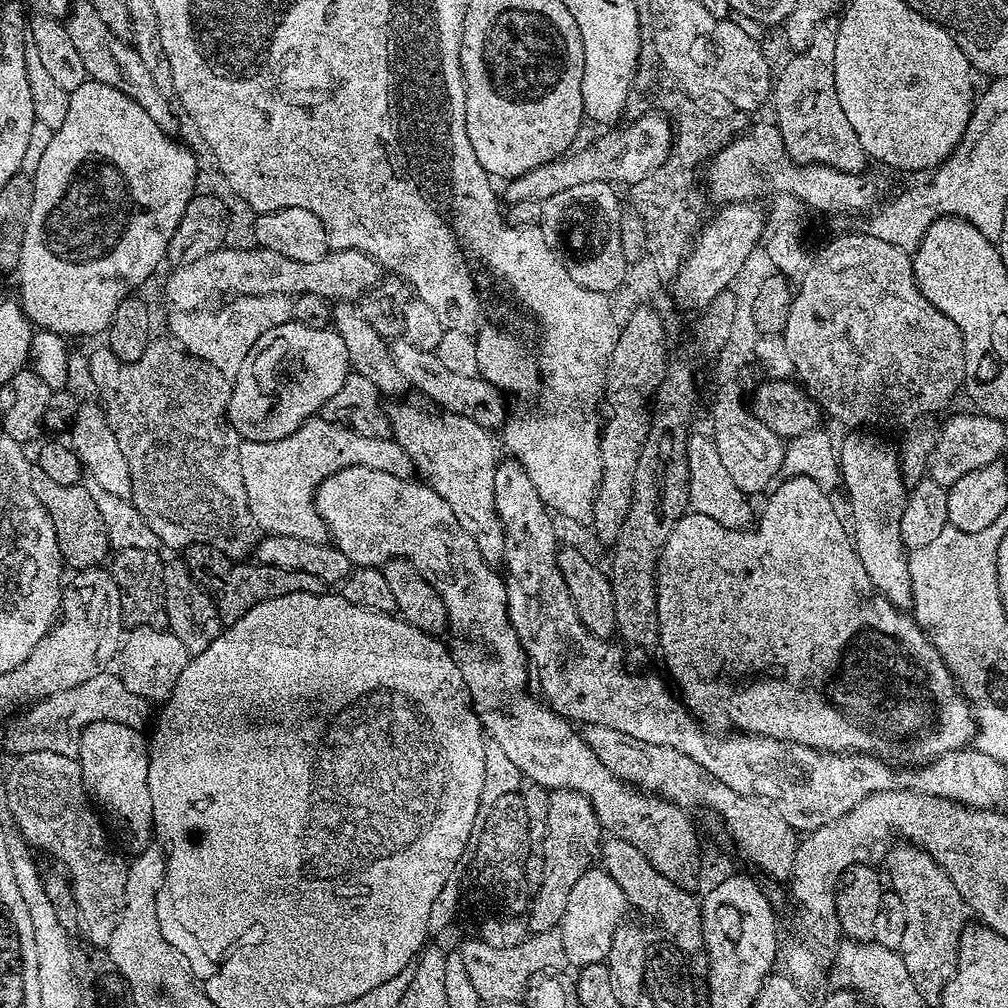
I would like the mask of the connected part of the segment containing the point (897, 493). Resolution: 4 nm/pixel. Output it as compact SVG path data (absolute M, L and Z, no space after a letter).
M852 430L847 433L848 437L838 448L838 463L840 466L840 479L842 488L848 491L848 504L852 507L852 524L850 520L850 535L852 543L856 545L856 553L866 566L866 574L870 574L870 582L878 592L884 596L892 605L901 610L913 607L912 600L912 578L910 566L908 565L909 553L902 542L902 512L908 501L909 489L906 487L904 470L900 462L897 449L891 448L884 440L879 440L879 435L865 434L860 430Z

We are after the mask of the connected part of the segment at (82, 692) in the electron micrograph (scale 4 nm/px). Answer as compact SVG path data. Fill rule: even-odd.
M111 671L103 672L98 674L98 678L90 678L90 682L82 682L82 686L74 686L45 700L37 700L20 714L25 716L17 715L11 721L13 724L8 732L8 748L16 756L53 752L76 758L80 755L80 739L86 726L105 720L144 730L147 729L148 711L148 701L138 698L138 694L130 694L119 675Z

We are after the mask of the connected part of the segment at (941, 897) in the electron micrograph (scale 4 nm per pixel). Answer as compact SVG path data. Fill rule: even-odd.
M893 847L886 856L891 891L897 892L906 906L906 934L902 934L898 951L906 962L906 970L910 970L910 978L914 978L914 986L918 986L925 1000L936 1002L956 973L960 935L966 927L966 907L943 866L923 848L906 847Z

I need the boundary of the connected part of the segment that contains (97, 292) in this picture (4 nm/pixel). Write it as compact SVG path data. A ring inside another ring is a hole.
M87 79L78 90L74 90L68 97L70 110L66 112L66 122L62 122L60 128L51 133L48 145L44 148L44 153L40 156L40 161L36 164L36 172L32 176L34 182L34 207L30 209L30 222L26 226L26 238L22 238L22 254L20 255L20 293L18 299L20 308L26 314L26 318L37 329L44 329L53 332L58 336L71 338L71 336L92 336L95 332L102 334L109 331L109 324L114 318L115 310L119 303L128 296L133 295L143 280L148 280L152 276L152 271L161 263L165 263L170 246L170 238L174 238L174 230L178 230L178 222L182 220L182 214L186 212L186 206L192 201L196 188L196 160L192 157L192 152L188 148L183 148L178 141L169 133L163 132L122 90L114 90L114 86L106 86L102 82L94 79Z

